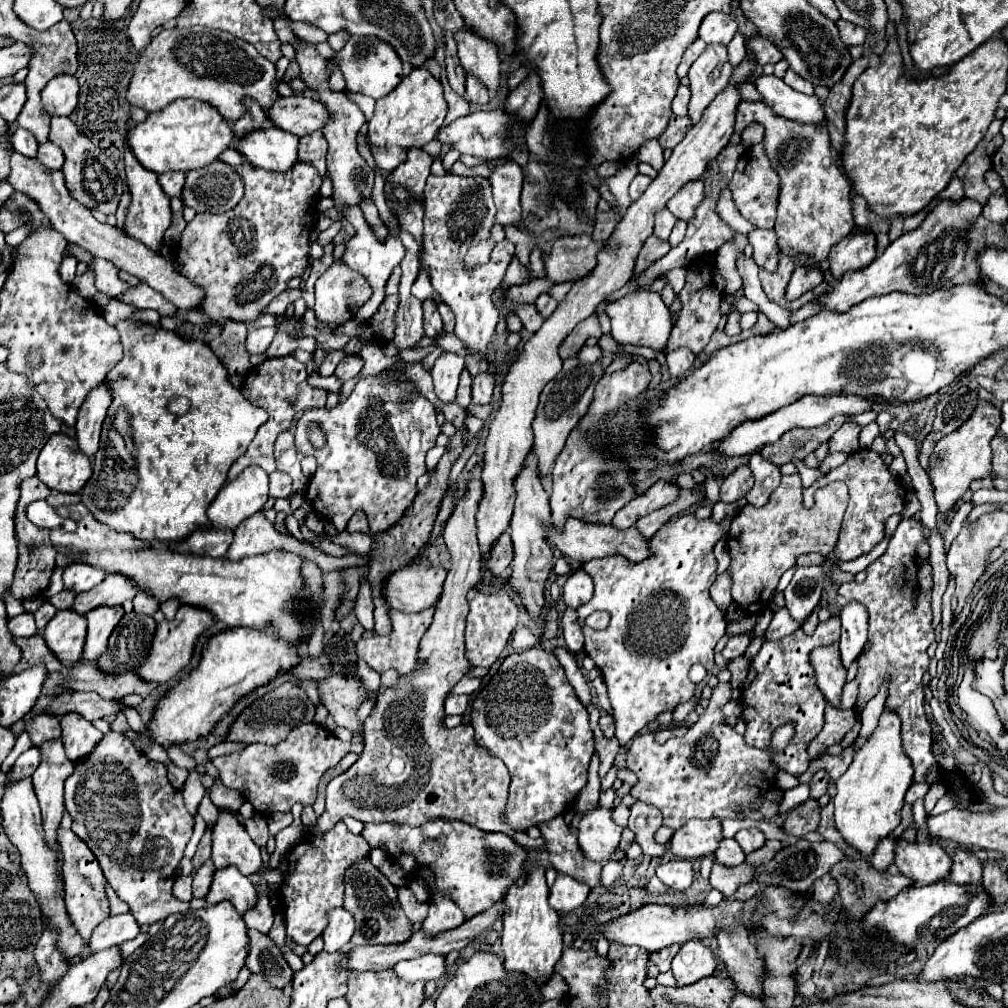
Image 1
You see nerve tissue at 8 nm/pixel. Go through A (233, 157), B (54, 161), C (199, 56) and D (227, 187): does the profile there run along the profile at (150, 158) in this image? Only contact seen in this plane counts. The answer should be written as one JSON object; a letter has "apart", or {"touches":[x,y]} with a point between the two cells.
{"A":{"touches":[223,150]},"B":"apart","C":{"touches":[198,100]},"D":{"touches":[202,167]}}

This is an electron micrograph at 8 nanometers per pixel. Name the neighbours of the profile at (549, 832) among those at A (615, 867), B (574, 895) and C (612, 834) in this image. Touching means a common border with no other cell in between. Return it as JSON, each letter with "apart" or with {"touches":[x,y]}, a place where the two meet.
{"A":{"touches":[600,874]},"B":{"touches":[577,879]},"C":{"touches":[583,852]}}

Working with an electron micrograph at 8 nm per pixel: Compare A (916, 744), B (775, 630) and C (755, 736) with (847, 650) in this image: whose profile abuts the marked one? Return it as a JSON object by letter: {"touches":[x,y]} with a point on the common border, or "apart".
{"A":{"touches":[866,610]},"B":"apart","C":{"touches":[840,627]}}

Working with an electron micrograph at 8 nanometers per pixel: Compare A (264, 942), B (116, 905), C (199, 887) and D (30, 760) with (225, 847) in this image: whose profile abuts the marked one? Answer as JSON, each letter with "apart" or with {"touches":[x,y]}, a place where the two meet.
{"A":"apart","B":"apart","C":{"touches":[213,863]},"D":"apart"}

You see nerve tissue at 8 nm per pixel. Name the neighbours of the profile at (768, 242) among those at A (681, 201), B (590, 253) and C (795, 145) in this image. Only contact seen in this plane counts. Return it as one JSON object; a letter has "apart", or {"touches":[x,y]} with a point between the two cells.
{"A":"apart","B":"apart","C":{"touches":[777,240]}}

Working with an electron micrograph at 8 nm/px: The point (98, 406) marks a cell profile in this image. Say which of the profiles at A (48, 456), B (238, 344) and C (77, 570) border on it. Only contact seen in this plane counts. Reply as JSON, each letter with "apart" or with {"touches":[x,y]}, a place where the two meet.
{"A":{"touches":[81,450]},"B":"apart","C":"apart"}

